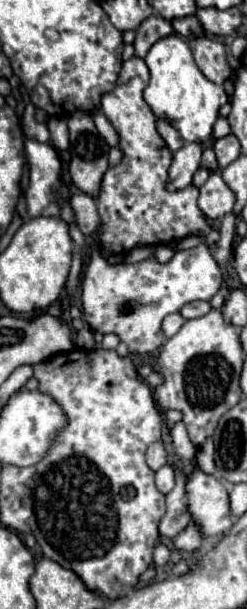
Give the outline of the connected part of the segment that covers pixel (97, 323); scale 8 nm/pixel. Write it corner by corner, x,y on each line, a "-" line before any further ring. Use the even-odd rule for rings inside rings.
199,243
191,249
177,249
173,259
159,263
155,257
139,263
107,265
107,259
97,249
91,255
91,263
83,277
83,315
93,331
115,333
121,343
127,345
129,353
153,353
157,351
165,335
161,321
169,313
181,311
191,301
211,301
221,289
223,273
209,251
207,243

